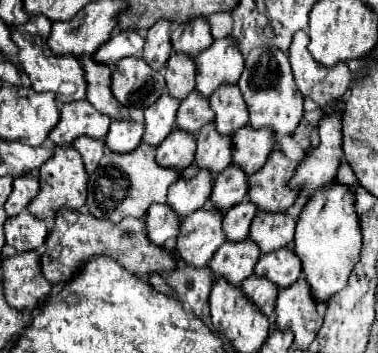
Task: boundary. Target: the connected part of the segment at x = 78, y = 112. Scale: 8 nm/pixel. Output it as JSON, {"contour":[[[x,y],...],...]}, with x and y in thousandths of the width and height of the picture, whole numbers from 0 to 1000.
{"contour":[[[188,286],[161,303],[161,337],[151,360],[130,377],[130,394],[146,411],[161,405],[188,405],[209,382],[235,382],[235,388],[278,388],[288,371],[294,331],[262,320],[246,309],[235,286]]]}

